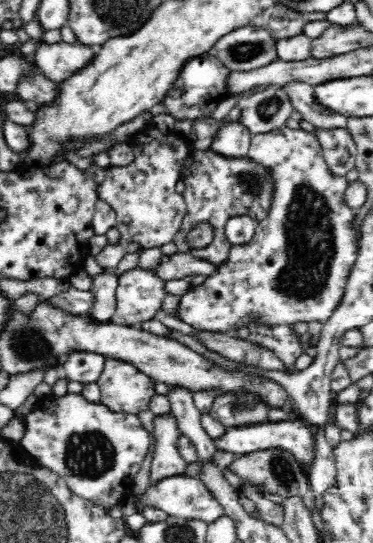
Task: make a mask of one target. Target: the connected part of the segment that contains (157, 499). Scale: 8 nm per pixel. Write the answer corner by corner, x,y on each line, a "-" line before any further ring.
186,475
165,478
157,484
150,485
141,496
135,496
137,510
145,506
153,507
167,513
167,516
177,517
185,521
199,520
207,524
215,522
224,515
223,505
213,496
213,493
197,478
189,478

